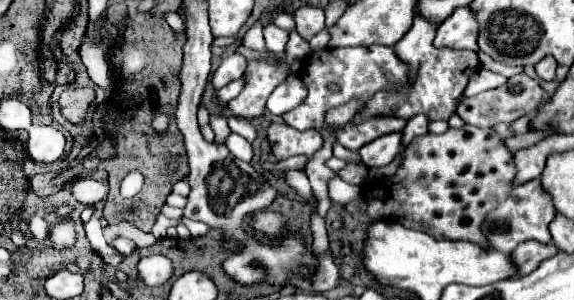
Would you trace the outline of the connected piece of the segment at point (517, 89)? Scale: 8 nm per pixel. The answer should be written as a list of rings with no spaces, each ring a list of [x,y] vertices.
[[[524,73],[510,77],[504,85],[490,89],[490,91],[482,91],[476,97],[466,97],[458,103],[458,115],[464,119],[464,123],[468,125],[476,125],[476,127],[494,127],[498,123],[512,123],[524,115],[528,115],[530,111],[534,111],[542,97],[546,95],[546,91],[540,87],[540,83]]]

